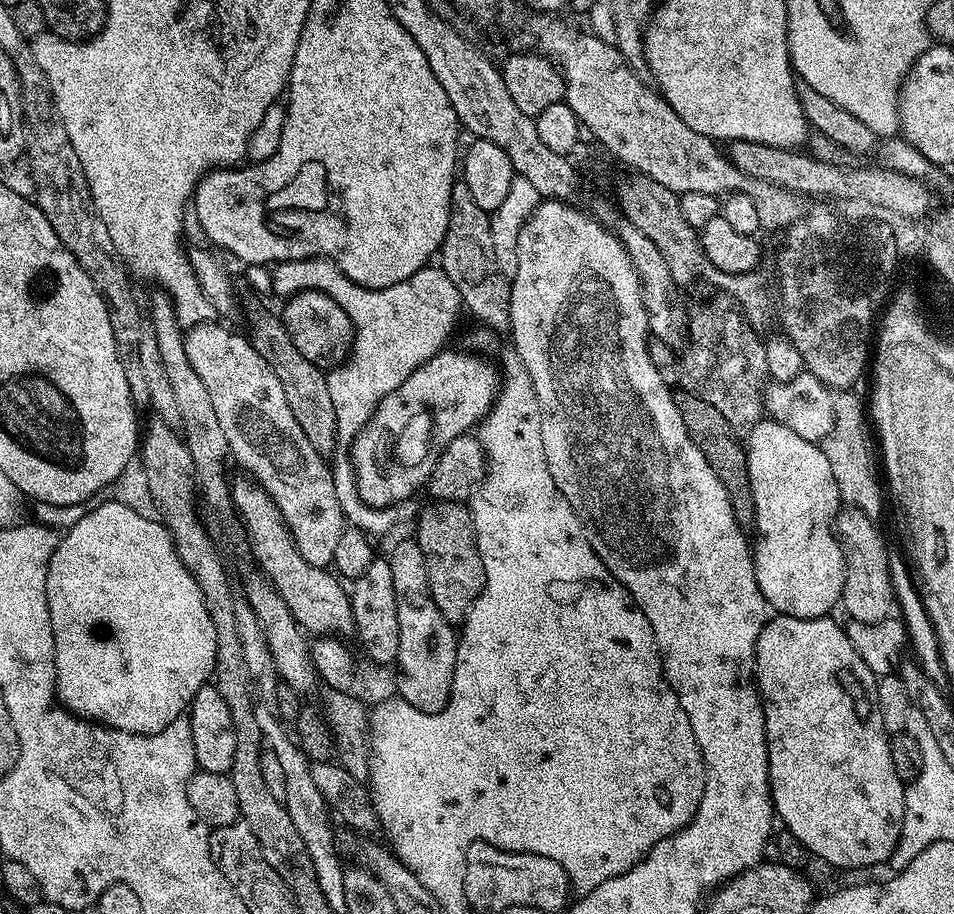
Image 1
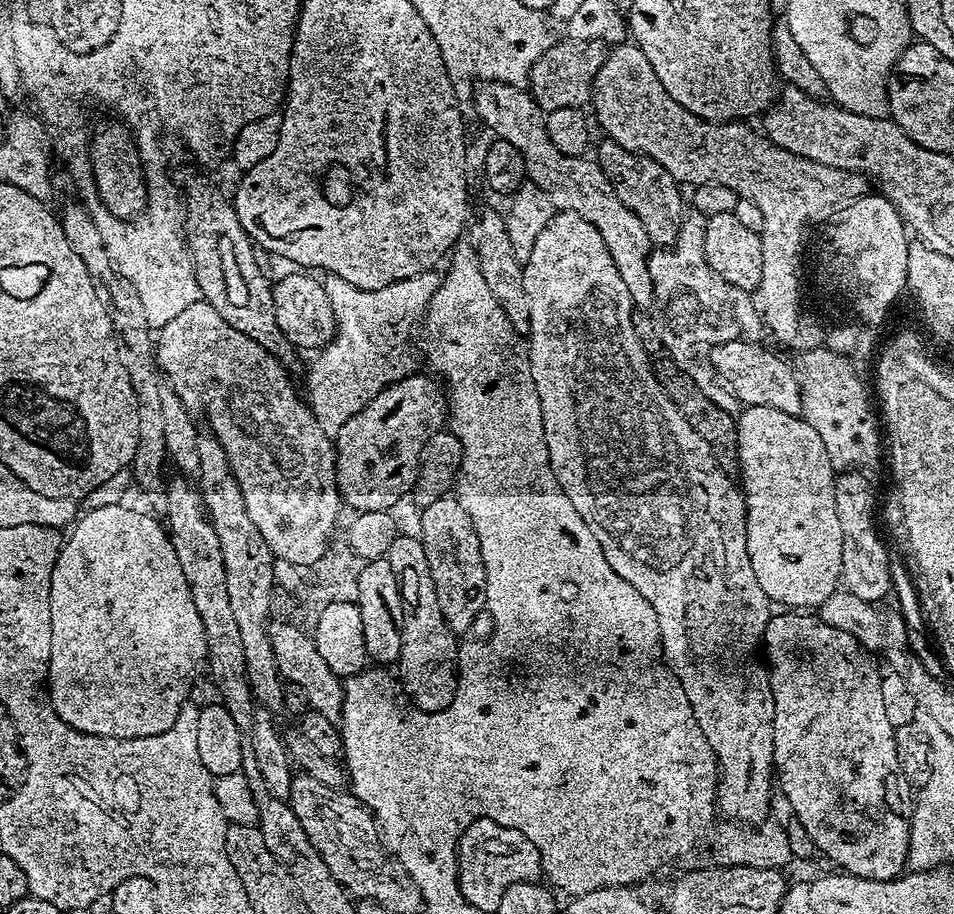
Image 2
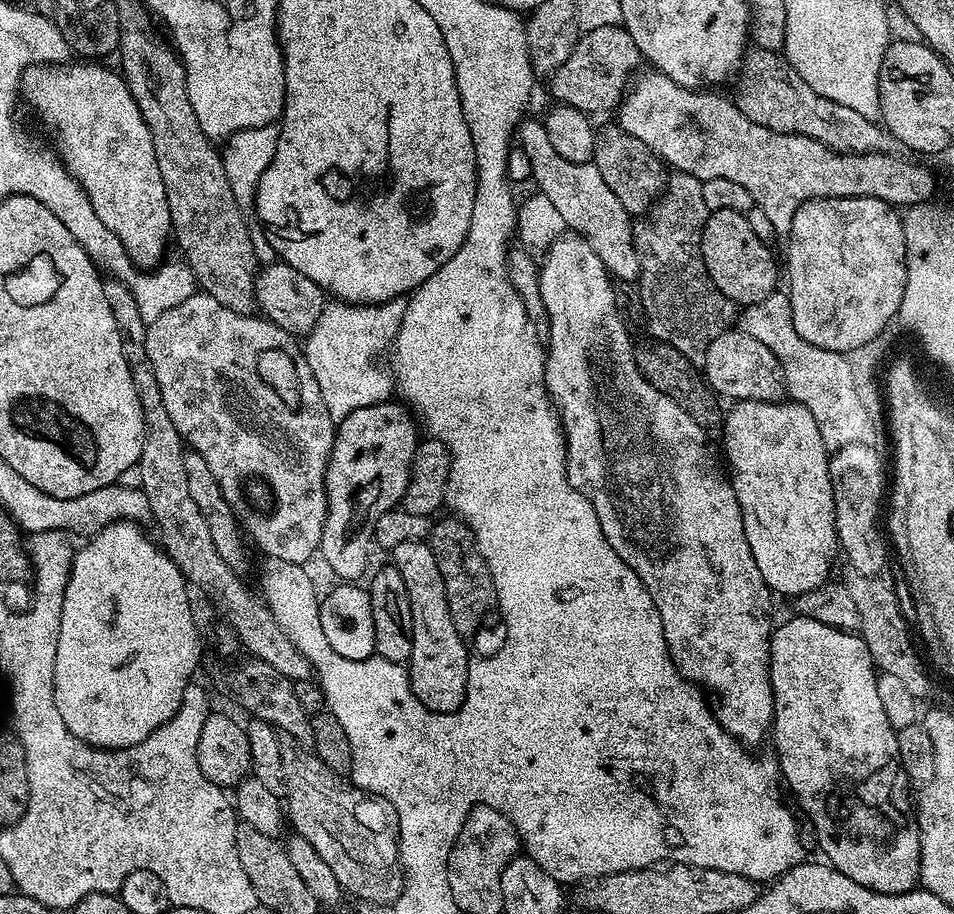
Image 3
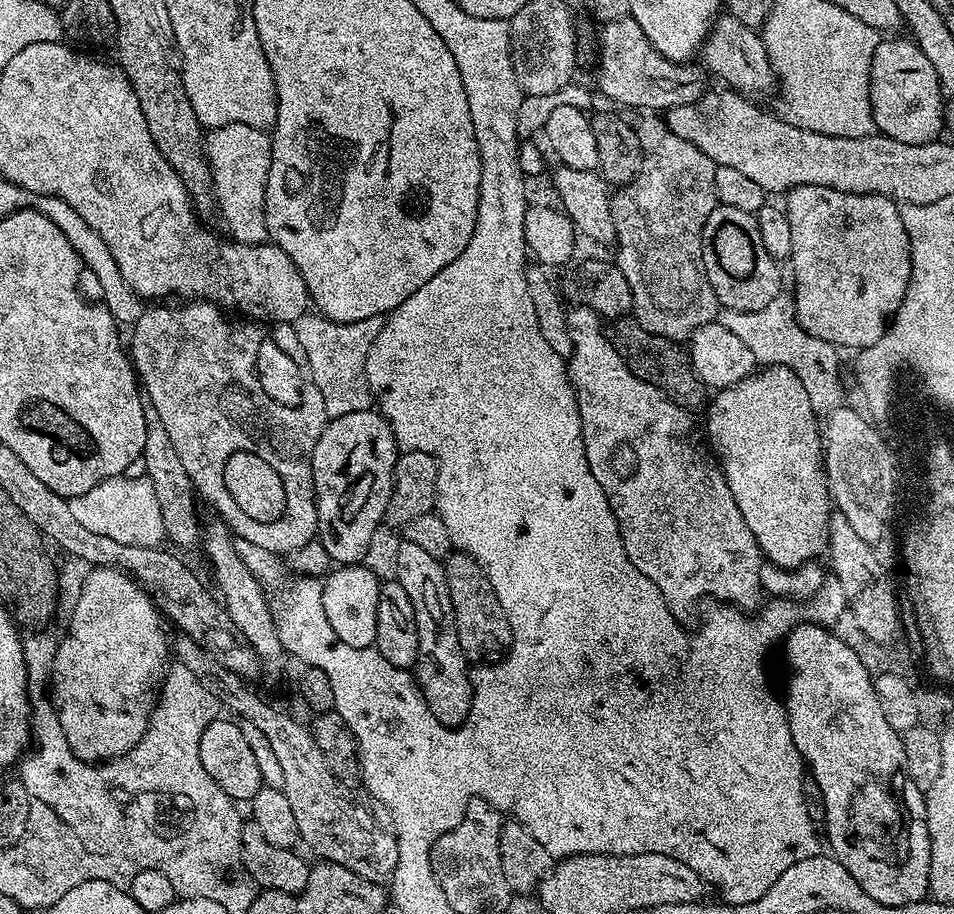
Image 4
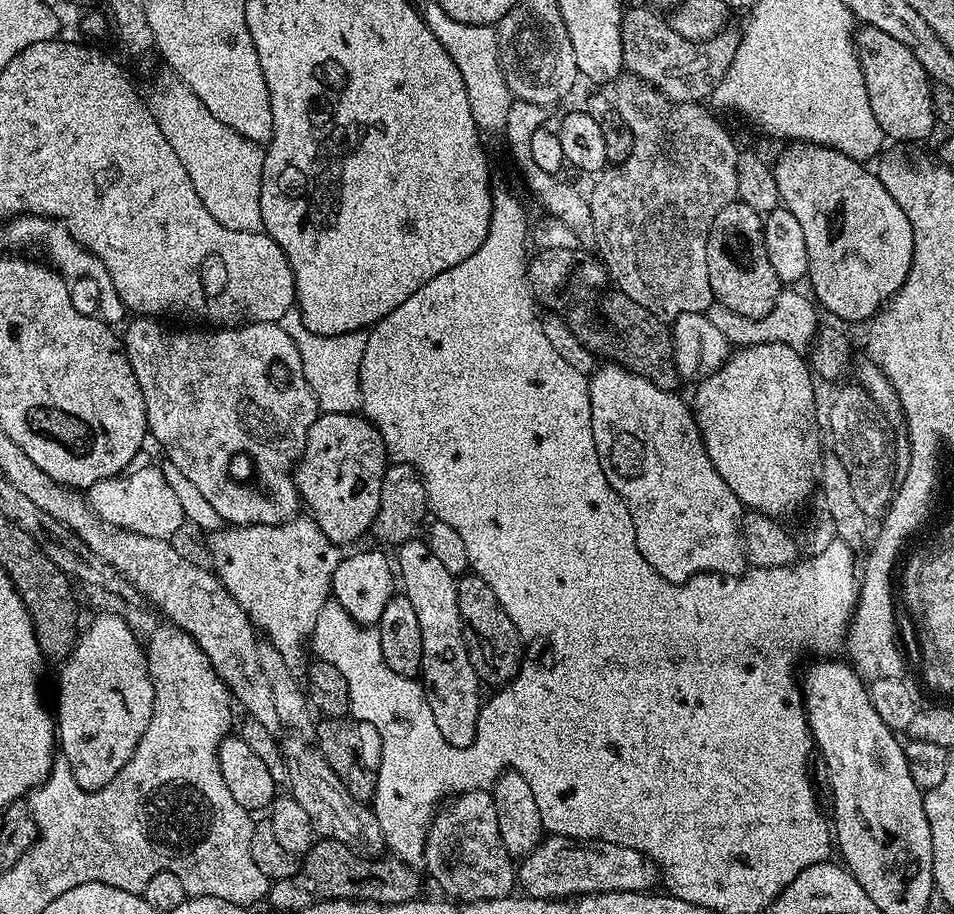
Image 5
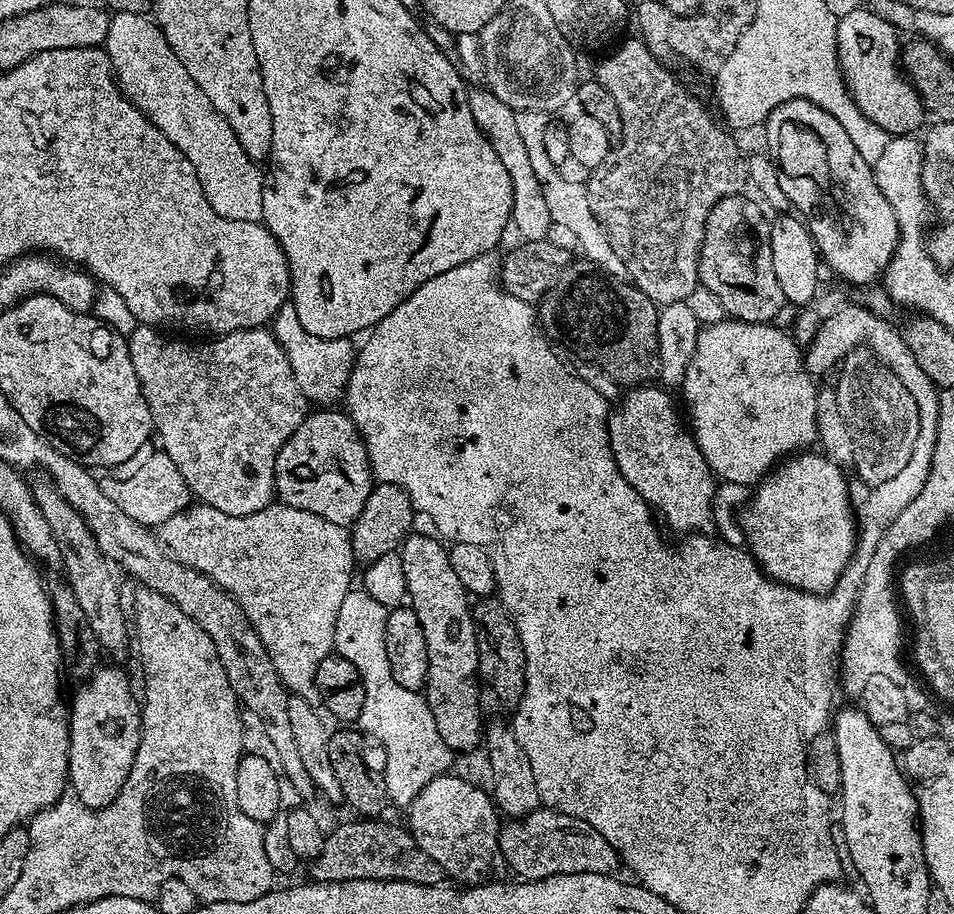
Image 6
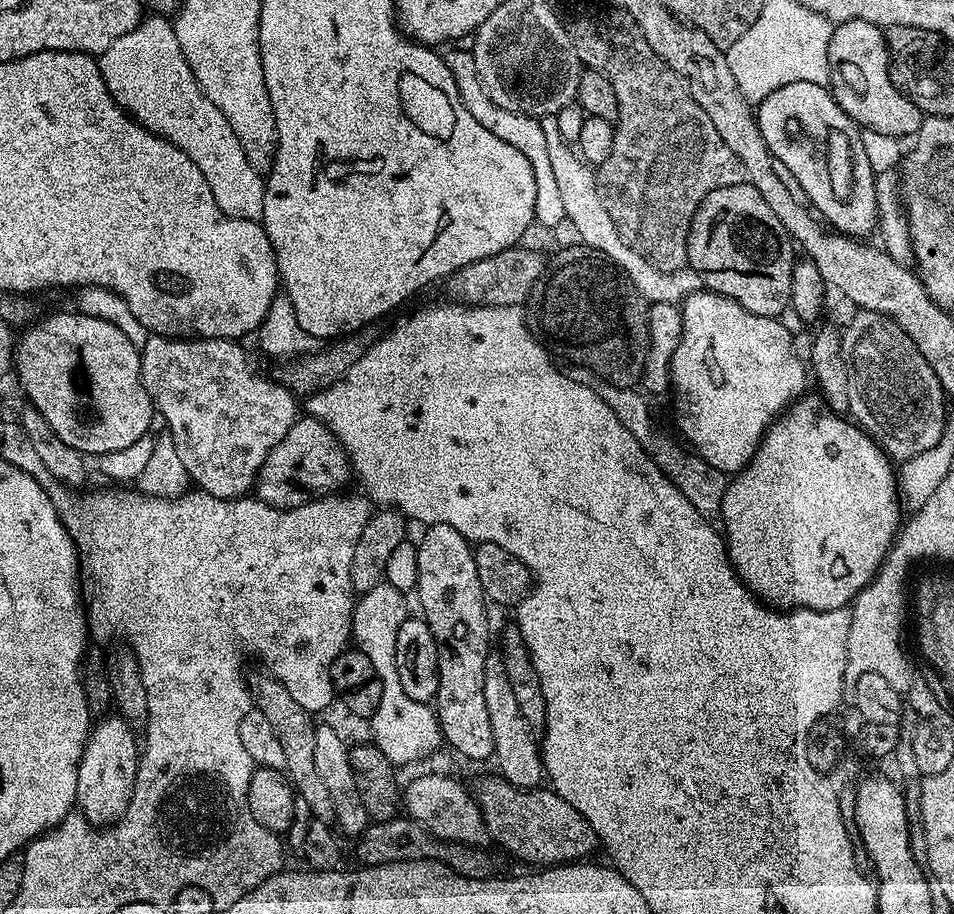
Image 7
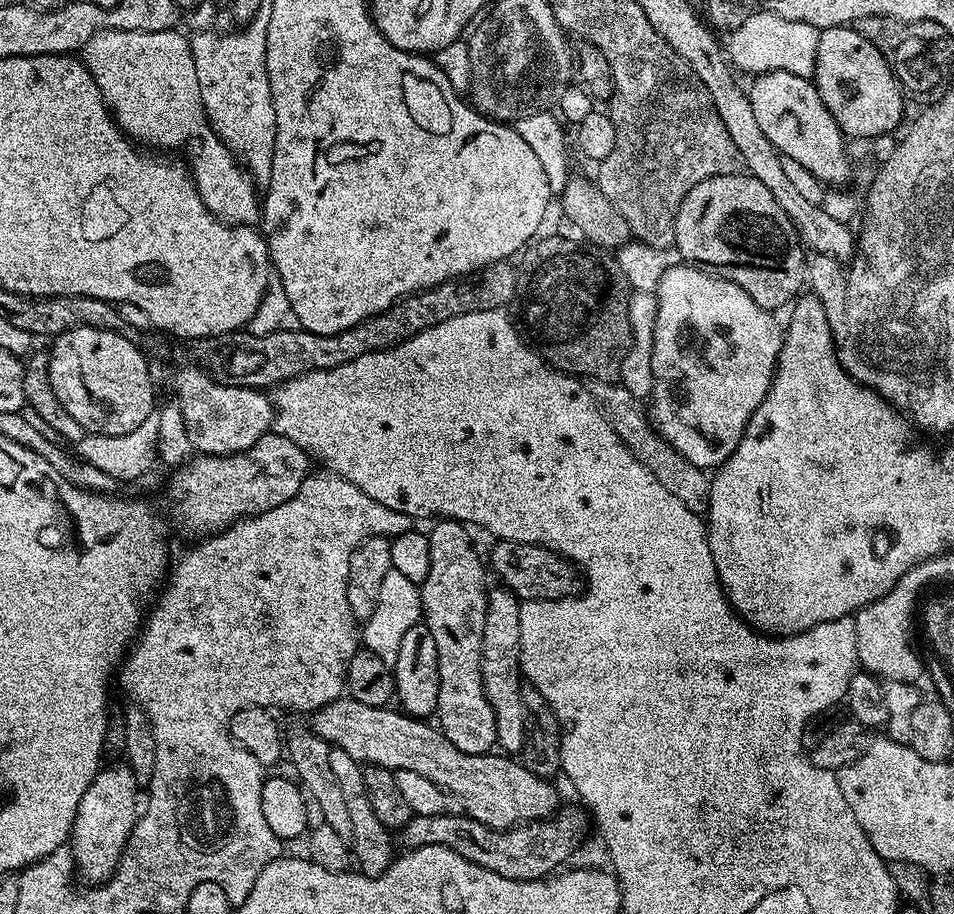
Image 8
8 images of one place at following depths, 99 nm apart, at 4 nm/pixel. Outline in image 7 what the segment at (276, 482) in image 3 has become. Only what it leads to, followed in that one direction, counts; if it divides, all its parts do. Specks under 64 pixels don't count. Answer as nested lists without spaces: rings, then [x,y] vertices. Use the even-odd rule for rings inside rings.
[[[155,334],[147,337],[149,340],[142,344],[140,348],[140,377],[146,386],[146,390],[150,394],[155,411],[164,419],[167,435],[172,436],[174,447],[178,452],[183,466],[188,471],[188,479],[199,491],[210,494],[219,500],[238,500],[247,497],[253,491],[256,483],[256,473],[259,472],[262,465],[266,462],[266,458],[270,454],[270,450],[274,450],[274,446],[278,446],[278,442],[282,442],[282,438],[288,436],[288,432],[292,429],[292,425],[298,419],[298,411],[296,412],[297,397],[289,392],[279,379],[263,376],[260,373],[258,365],[252,361],[252,356],[243,348],[243,343],[235,340],[202,340],[199,338],[173,338],[171,336],[158,336]]]

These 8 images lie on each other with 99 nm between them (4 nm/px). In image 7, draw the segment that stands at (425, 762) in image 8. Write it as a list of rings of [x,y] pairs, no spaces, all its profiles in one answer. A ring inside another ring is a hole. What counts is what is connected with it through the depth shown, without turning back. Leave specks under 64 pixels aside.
[[[493,774],[474,788],[480,813],[484,815],[484,824],[488,827],[488,835],[497,840],[506,851],[532,866],[555,866],[583,861],[598,848],[596,832],[551,787],[515,788],[508,780]]]

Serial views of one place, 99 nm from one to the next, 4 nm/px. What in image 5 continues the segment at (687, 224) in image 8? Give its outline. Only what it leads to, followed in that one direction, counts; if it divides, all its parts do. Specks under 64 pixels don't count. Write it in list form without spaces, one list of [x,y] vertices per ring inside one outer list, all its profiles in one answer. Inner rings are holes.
[[[734,202],[721,210],[714,218],[708,235],[706,262],[715,303],[746,318],[758,318],[774,310],[774,302],[778,302],[782,285],[778,274],[774,274],[774,266],[770,266],[766,258],[761,213],[741,202]]]

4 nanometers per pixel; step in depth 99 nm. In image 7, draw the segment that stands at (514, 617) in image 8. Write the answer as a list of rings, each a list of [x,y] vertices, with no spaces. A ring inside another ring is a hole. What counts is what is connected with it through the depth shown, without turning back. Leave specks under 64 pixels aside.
[[[489,651],[484,667],[484,681],[482,682],[482,695],[486,698],[486,710],[490,713],[490,731],[494,734],[494,764],[497,764],[499,775],[508,780],[515,788],[535,788],[545,779],[544,762],[540,759],[540,744],[532,737],[533,725],[522,715],[518,701],[514,698],[514,690],[506,678],[506,666],[502,666],[499,651]]]

